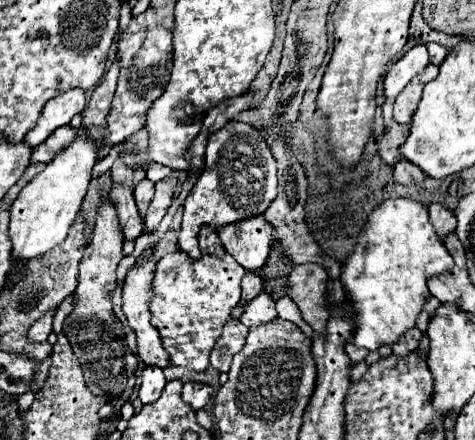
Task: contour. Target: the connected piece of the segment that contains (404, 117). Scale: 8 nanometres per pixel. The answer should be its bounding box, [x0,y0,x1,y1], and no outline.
[395,64,439,124]

